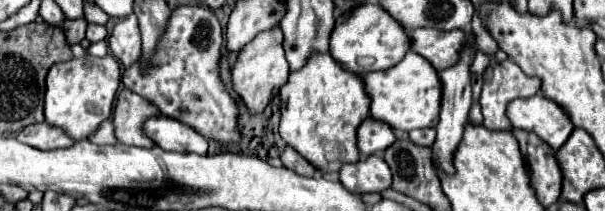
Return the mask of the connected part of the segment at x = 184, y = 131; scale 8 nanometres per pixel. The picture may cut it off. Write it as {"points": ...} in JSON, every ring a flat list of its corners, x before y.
{"points":[[165,115,151,117,151,121,143,125,143,133,153,139,155,145,165,145,167,151,207,153,207,139,201,133]]}

